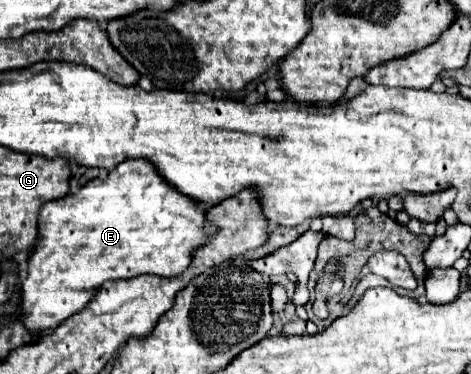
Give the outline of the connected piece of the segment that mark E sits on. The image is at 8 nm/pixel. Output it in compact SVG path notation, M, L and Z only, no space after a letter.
M125 160L105 176L89 180L77 194L67 194L41 208L39 236L29 256L27 278L21 282L17 318L31 334L41 334L55 328L55 324L61 324L71 312L79 312L107 280L129 280L141 274L163 278L177 276L189 266L195 248L203 246L213 232L215 228L207 224L205 212L197 210L193 200L187 200L187 196L175 192L175 188L163 184L163 180L155 176L151 164L145 160Z

